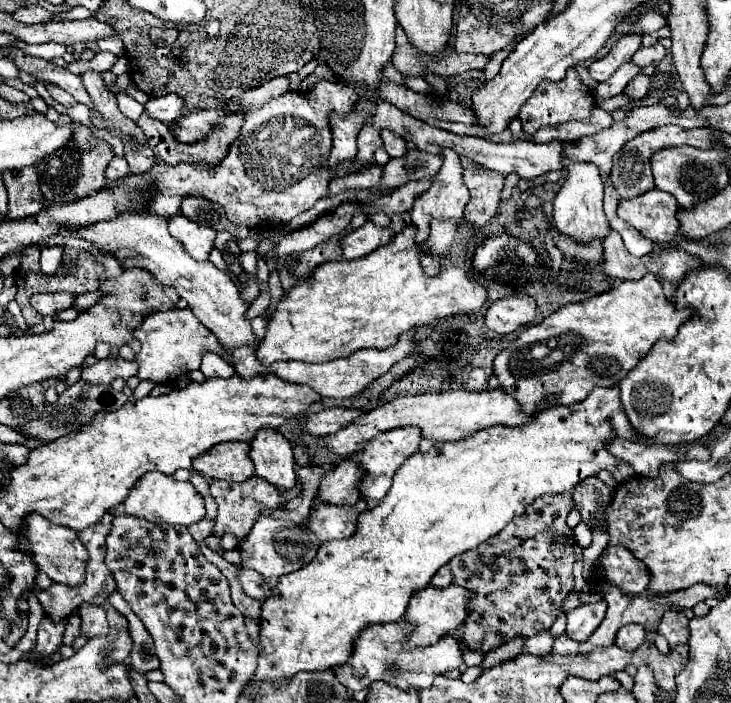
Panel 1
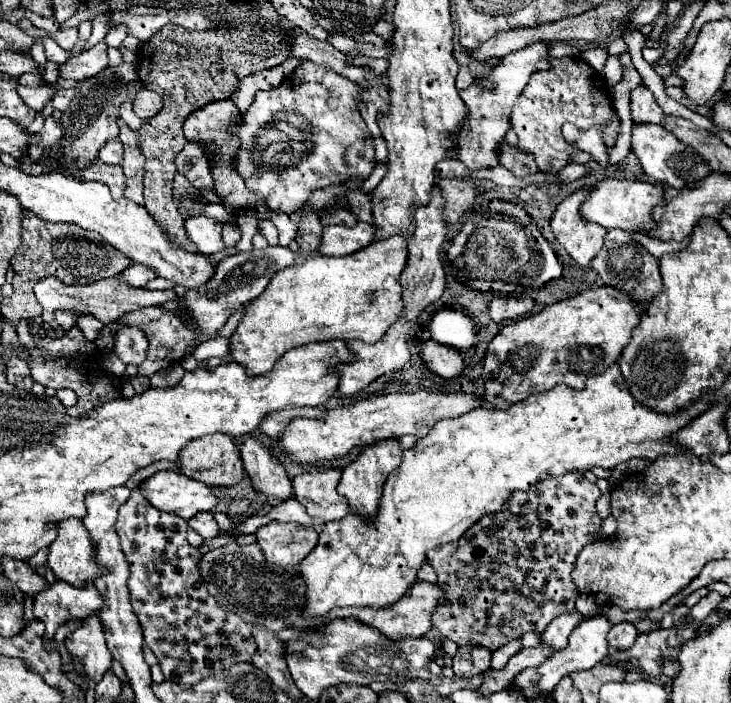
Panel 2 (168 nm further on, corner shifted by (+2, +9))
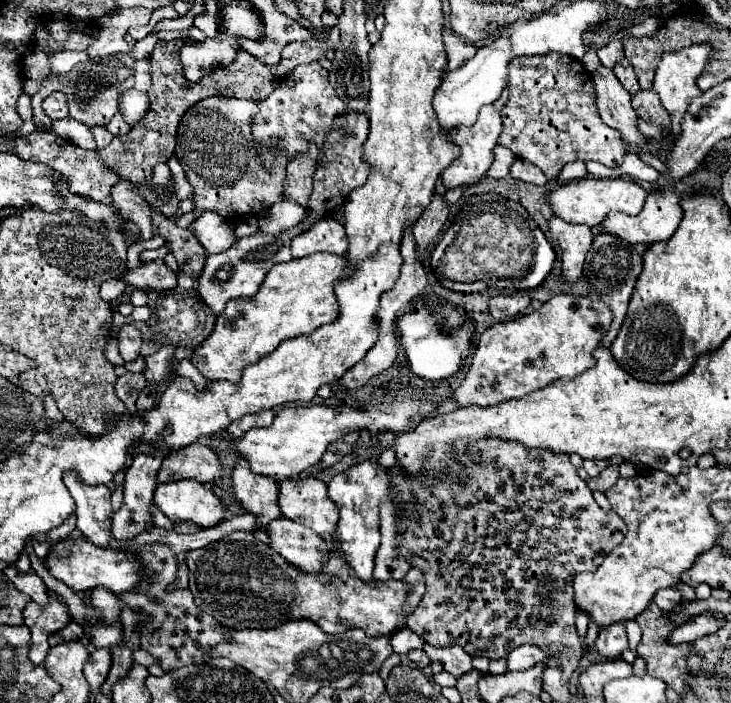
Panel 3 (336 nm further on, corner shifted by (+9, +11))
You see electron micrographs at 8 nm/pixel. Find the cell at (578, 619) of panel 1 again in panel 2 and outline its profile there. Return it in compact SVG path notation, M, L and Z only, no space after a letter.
M567 611L565 615L557 615L557 619L553 619L549 623L549 627L543 633L543 643L553 645L557 651L565 649L569 635L573 633L573 629L583 623L585 619L589 619L587 615L579 613L579 611Z

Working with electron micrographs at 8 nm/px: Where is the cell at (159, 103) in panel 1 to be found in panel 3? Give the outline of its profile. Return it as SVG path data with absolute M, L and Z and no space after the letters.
M128 89L120 97L120 113L128 125L136 125L148 113L148 95L138 89Z

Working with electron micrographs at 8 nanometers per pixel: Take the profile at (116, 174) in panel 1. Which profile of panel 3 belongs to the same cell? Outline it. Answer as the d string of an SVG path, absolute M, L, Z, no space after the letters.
M94 127L94 129L92 129L92 135L94 135L96 145L98 145L100 149L104 149L104 147L112 141L112 133L110 133L106 127Z

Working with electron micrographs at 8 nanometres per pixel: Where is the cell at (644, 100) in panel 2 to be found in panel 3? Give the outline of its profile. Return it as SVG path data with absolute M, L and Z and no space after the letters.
M626 57L620 59L620 61L614 65L614 73L616 73L616 77L620 79L620 83L624 85L626 91L636 93L636 91L640 89L638 79L636 79L636 73L634 73L634 69L632 69L632 65L630 65L630 61L628 61Z

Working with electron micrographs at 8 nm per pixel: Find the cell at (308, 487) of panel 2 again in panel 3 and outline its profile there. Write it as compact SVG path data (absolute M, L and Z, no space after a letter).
M316 477L278 483L278 507L284 517L314 529L322 537L328 537L338 523L338 509L328 501L326 483Z

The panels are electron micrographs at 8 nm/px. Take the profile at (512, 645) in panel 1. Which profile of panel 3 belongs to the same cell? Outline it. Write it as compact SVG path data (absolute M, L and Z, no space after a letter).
M426 643L422 649L426 651L426 655L428 655L428 659L432 663L442 663L444 671L448 671L454 677L460 677L460 675L472 671L472 659L470 659L470 655L462 647L458 647L458 645L436 649L436 647Z

